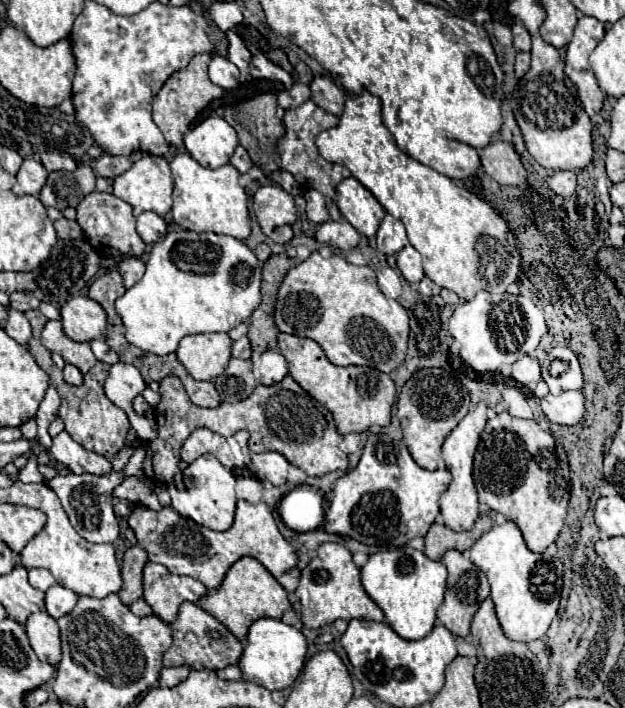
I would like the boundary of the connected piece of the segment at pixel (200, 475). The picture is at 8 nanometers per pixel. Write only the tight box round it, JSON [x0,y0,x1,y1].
[167,455,235,531]

